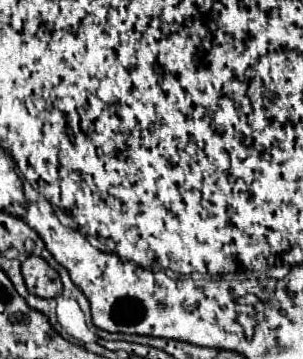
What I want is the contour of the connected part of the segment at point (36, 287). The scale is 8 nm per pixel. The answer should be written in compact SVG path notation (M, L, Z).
M27 257L21 265L21 271L29 293L39 297L61 295L63 289L61 277L55 269L51 269L51 265L47 265L47 261L43 261L43 257Z

